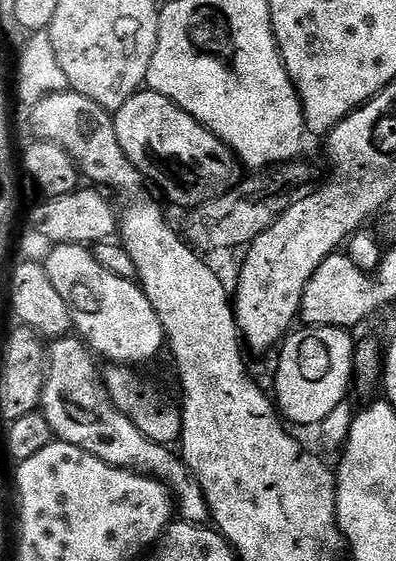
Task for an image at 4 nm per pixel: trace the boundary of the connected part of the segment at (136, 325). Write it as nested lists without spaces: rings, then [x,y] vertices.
[[[79,242],[54,245],[43,265],[51,284],[73,311],[73,325],[86,346],[113,364],[149,362],[166,345],[165,333],[155,308],[136,281],[115,276],[99,264],[96,253]]]

